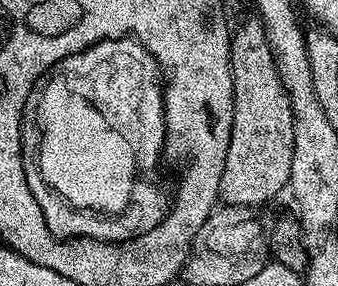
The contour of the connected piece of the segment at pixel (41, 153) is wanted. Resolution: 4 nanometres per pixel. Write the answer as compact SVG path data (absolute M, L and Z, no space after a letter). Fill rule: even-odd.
M105 38L101 42L88 46L85 50L75 52L63 60L56 62L53 67L33 85L31 96L27 96L27 104L21 113L21 159L27 176L27 184L40 204L45 217L47 228L57 238L94 238L100 242L111 242L117 239L129 242L141 234L151 232L164 220L171 206L171 198L161 191L157 183L157 161L161 158L161 149L166 149L165 136L165 95L161 68L133 38Z

